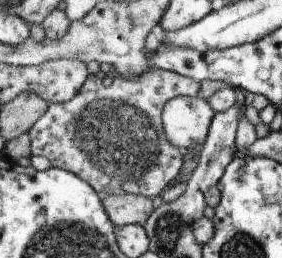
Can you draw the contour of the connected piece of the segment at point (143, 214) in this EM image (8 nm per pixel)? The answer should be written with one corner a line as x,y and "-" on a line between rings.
112,195
106,197
103,202
118,229
130,224
144,225
155,213
154,202
143,195

